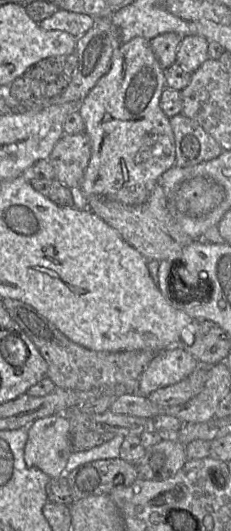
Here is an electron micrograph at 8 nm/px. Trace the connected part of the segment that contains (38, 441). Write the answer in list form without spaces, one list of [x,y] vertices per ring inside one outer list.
[[[55,414],[35,420],[27,427],[28,439],[24,460],[28,467],[36,467],[50,478],[64,474],[72,453],[73,423],[65,414]]]

